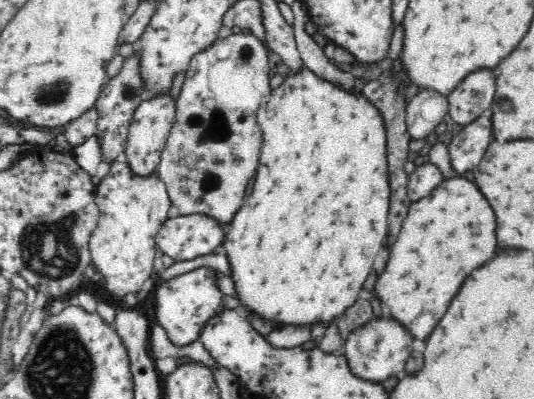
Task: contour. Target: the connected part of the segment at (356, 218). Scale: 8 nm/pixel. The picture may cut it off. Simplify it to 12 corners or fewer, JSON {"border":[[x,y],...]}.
{"border":[[303,66],[256,114],[238,307],[331,324],[387,236],[381,113]]}

